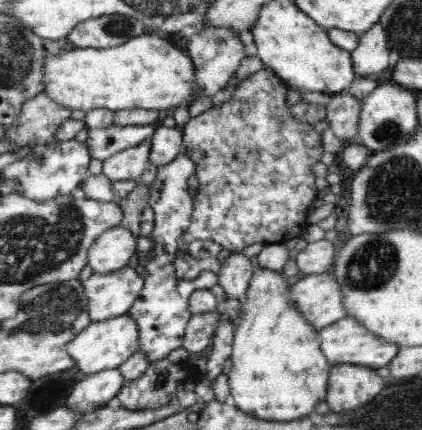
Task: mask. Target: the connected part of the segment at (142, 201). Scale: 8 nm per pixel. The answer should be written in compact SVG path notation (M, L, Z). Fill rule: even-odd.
M139 180L135 190L122 198L119 203L123 213L120 225L131 231L138 239L140 238L140 218L143 210L147 208L149 199L150 187Z

